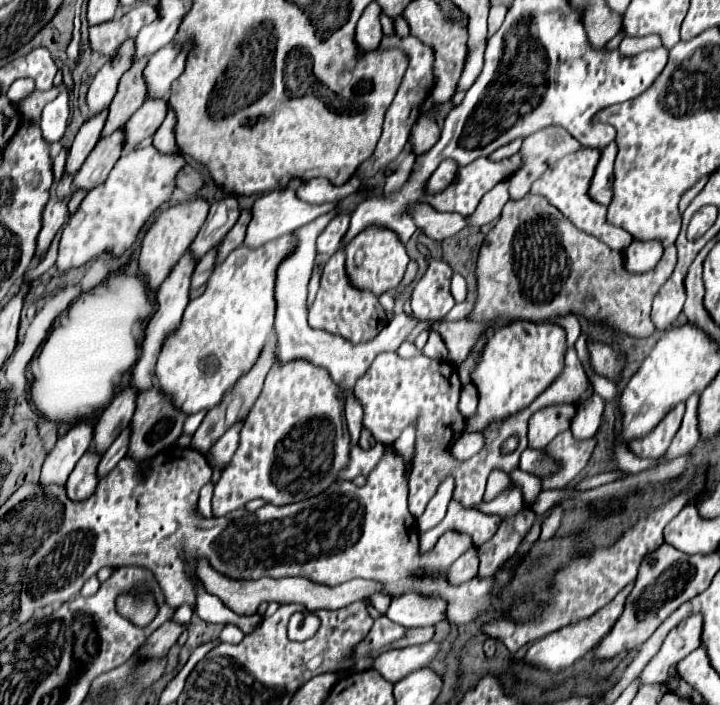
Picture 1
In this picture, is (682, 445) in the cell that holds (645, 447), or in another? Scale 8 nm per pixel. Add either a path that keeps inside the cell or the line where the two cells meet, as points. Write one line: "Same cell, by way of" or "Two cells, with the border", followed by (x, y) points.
Two cells, with the border (664, 459), (674, 435), (676, 435), (682, 424), (685, 413), (684, 403)

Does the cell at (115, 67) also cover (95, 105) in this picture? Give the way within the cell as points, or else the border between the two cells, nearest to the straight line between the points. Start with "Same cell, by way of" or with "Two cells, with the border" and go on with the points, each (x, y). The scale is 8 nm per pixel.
Same cell, by way of (104, 86)

